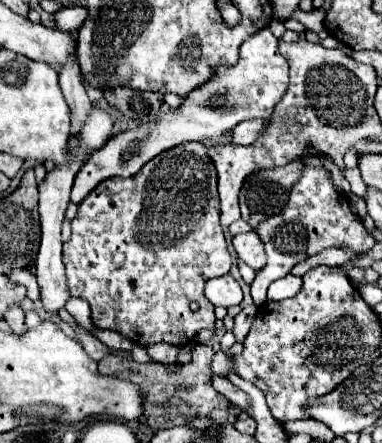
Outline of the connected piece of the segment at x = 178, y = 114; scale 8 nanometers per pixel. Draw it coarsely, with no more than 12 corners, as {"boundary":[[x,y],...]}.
{"boundary":[[262,28],[236,66],[180,108],[110,138],[74,180],[134,176],[190,140],[270,118],[288,88],[278,38]]}

